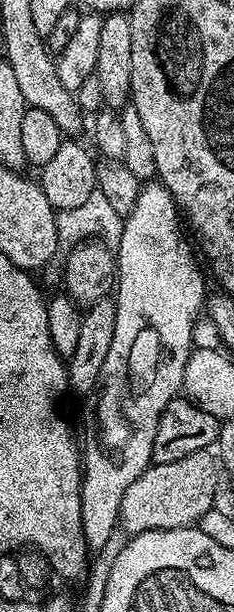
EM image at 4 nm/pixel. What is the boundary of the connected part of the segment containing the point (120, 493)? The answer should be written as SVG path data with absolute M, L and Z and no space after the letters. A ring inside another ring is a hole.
M101 417L99 421L103 423L105 429L85 431L85 440L81 445L81 468L83 470L83 487L79 491L81 495L81 527L85 531L88 550L91 551L98 551L104 547L110 532L120 524L121 499L125 499L125 491L129 491L129 483L137 480L147 470L148 465L152 464L151 452L153 451L153 439L143 439L139 433L135 433L137 423L133 423L133 425L129 425L127 421L117 423L113 417L109 417L107 421L103 421L103 417Z

